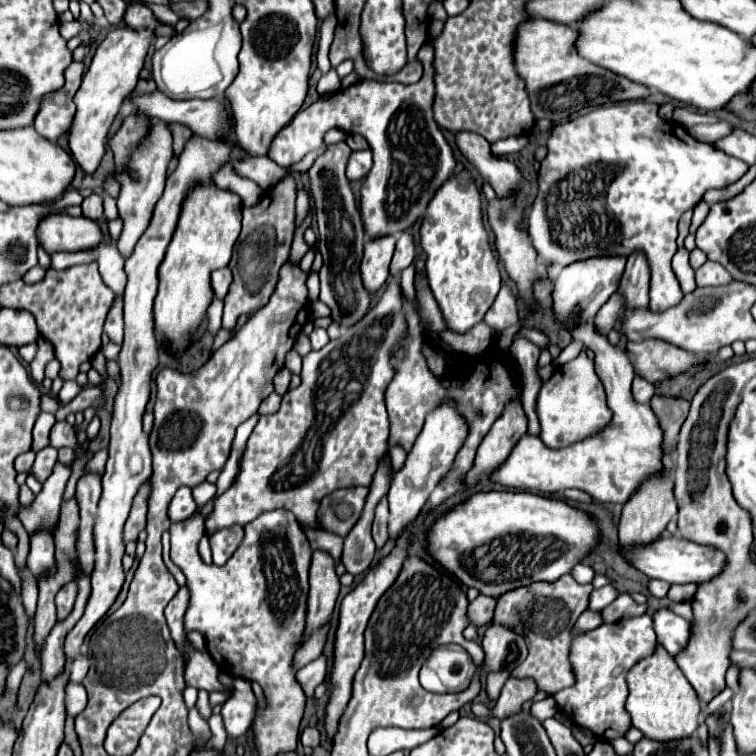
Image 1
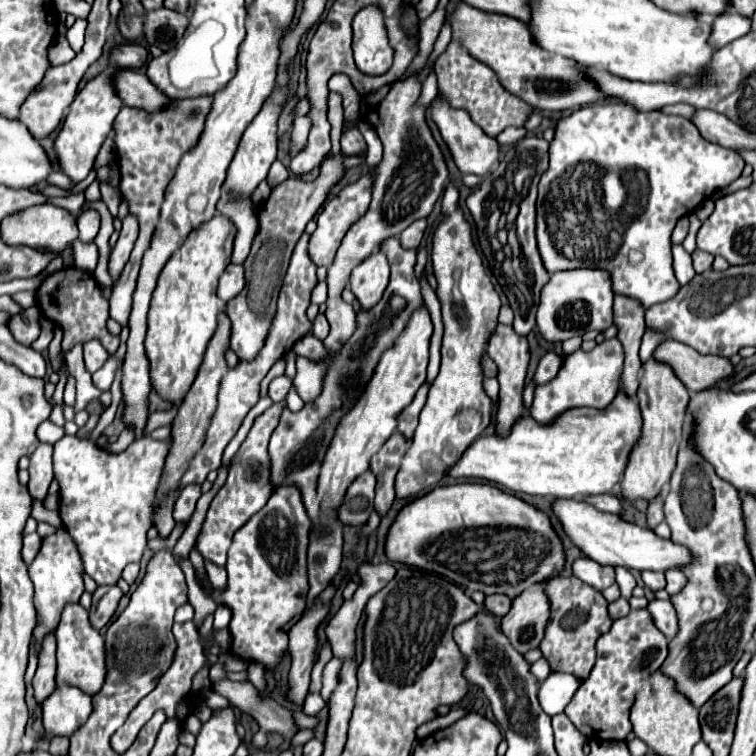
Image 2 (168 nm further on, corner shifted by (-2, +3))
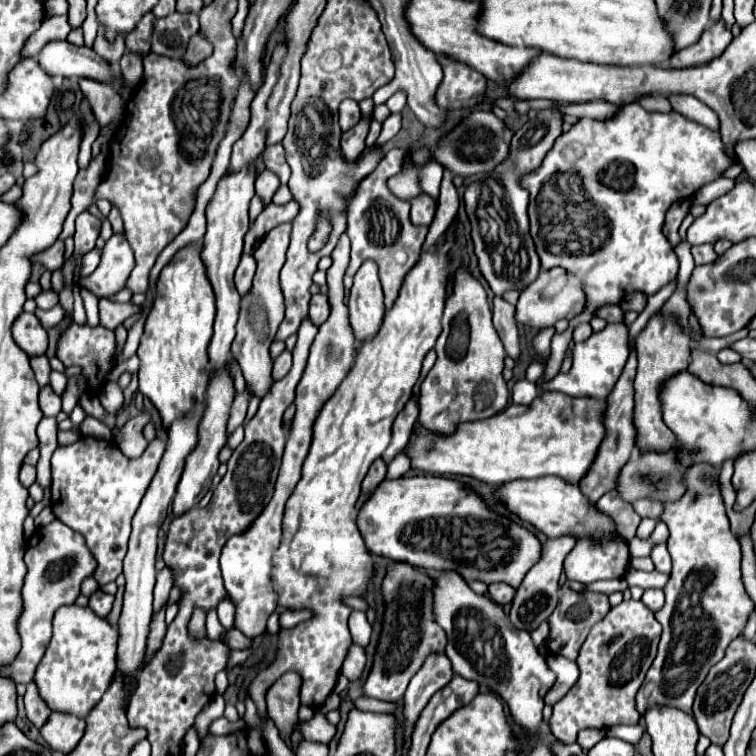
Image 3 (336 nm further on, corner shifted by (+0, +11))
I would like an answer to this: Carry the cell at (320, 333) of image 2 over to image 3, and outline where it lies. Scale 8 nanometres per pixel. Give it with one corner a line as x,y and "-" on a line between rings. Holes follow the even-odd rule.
315,294
311,298
311,304
309,304
309,318
313,320
315,326
321,326
321,322
329,316
329,302
327,302
327,296
325,294

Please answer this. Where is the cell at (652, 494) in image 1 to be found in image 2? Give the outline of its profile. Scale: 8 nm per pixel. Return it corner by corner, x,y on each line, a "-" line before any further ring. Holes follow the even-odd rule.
649,358
643,364
643,374
639,378
639,390
637,390
637,404
641,408
641,418
643,418
643,434
639,436
639,444
635,444
635,448
631,450
621,480
621,490
623,490
621,496
627,502
633,502
637,498
653,500
669,486
671,474
675,470
677,452
683,442
683,420
685,420
687,402
689,402
689,390
673,374
671,366

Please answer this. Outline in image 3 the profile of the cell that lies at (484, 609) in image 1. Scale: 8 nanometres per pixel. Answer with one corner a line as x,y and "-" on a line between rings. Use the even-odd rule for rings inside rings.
499,582
499,584
489,584
489,596
491,596
491,600
495,600
497,604
505,606
505,604
509,604
509,602
513,600
515,590
513,590
509,584
503,584
503,582

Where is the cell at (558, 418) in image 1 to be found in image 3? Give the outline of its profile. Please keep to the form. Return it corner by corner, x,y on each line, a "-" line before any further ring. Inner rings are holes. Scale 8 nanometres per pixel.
607,324
601,332
593,332
587,340
575,344
573,348
573,366
567,374
557,374
549,382
541,384
541,392
563,392
569,396
589,396
589,398
607,398
613,390
613,384
617,382
617,376
621,374
621,368
625,366
625,360
629,356
629,334
627,326

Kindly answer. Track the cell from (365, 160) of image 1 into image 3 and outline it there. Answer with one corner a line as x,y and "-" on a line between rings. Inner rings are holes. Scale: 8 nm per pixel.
351,98
343,100
339,106
339,126
343,132
347,132
349,128
353,128
353,124
357,124
357,120
361,120
361,112
359,112
359,104

